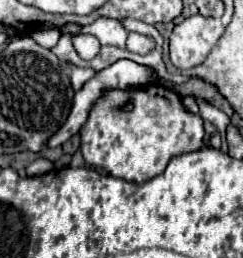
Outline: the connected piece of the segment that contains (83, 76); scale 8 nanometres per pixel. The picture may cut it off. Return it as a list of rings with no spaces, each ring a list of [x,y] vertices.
[[[71,67],[71,85],[75,91],[79,91],[91,77],[95,77],[95,69],[81,69],[81,67]]]

